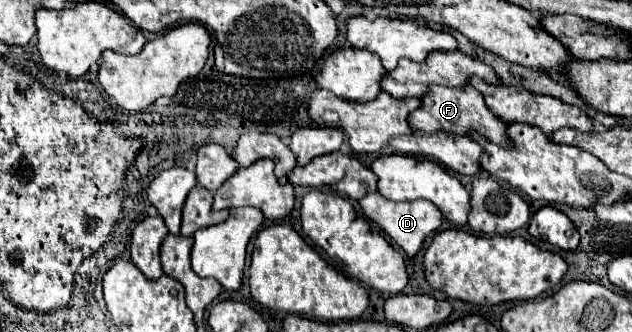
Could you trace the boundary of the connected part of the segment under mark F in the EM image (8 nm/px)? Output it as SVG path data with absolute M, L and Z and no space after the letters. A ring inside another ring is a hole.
M431 85L431 93L427 93L423 97L421 107L415 113L411 113L411 125L423 133L443 131L447 135L465 135L465 137L479 133L481 137L487 137L491 143L511 145L511 139L507 137L507 123L501 121L491 109L487 109L483 95L471 85L463 87L463 89L449 89L443 85Z

